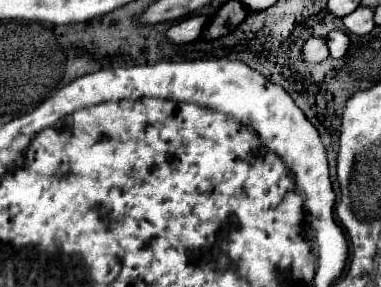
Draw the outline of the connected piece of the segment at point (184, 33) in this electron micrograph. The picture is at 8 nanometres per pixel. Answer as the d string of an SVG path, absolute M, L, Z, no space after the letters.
M189 16L189 18L173 24L173 26L165 32L165 36L167 36L169 40L173 40L175 44L193 42L193 40L197 40L197 38L201 36L201 30L203 30L203 26L207 24L207 20L209 20L209 16Z

